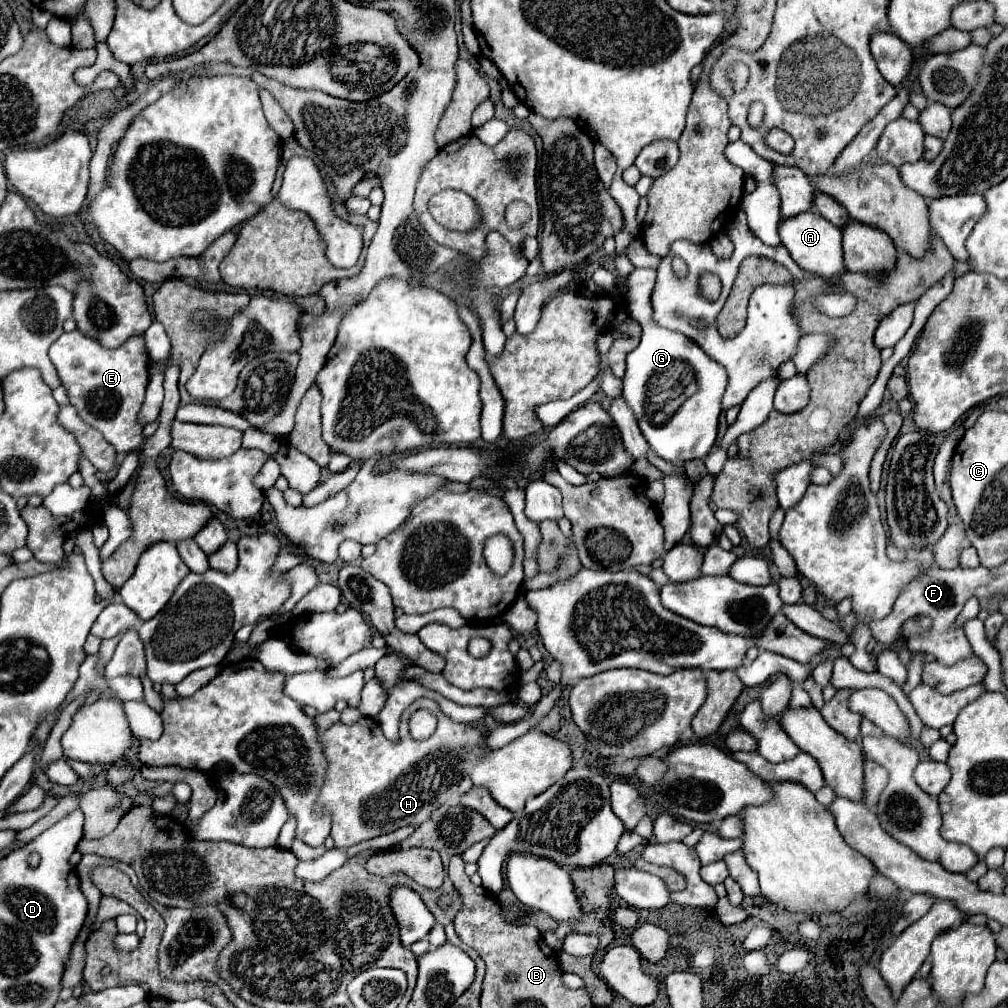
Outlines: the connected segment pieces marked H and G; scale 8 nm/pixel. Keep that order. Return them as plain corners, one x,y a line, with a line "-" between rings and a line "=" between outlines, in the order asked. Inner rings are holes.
419,698
403,712
399,742
389,742
373,718
361,718
353,726
345,726
343,722
337,722
329,730
325,730
319,736
319,740
325,748
325,756
329,758
329,768
327,768
327,776
325,776
325,784
323,784
319,802
333,816
331,834
335,836
335,846
349,848
359,842
377,838
381,834
395,832
403,826
419,828
435,808
439,808
441,804
447,802
447,798
453,794
453,788
465,776
469,776
475,786
487,788
489,794
493,796
493,800
499,802
499,806
519,814
531,796
537,796
543,790
547,790
549,786
553,786
573,766
569,746
549,734
543,734
537,728
531,728
525,736
519,736
511,744
497,748
497,750
487,748
487,736
483,736
483,732
485,730
475,728
471,724
461,724
461,722
453,722
451,718
445,718
445,714
441,714
437,702
433,702
429,698
-
419,708
429,708
439,720
437,730
427,740
421,740
421,742
413,740
409,736
409,728
407,728
409,714
413,714
=
635,268
627,278
627,312
641,324
643,336
639,346
627,354
623,398
635,414
641,434
657,456
667,462
689,462
705,458
715,444
721,398
727,388
727,372
719,362
713,362
693,340
653,322
649,298
655,280
655,268

